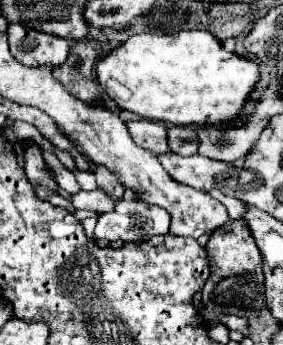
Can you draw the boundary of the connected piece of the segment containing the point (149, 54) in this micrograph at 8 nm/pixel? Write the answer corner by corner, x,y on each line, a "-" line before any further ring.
179,31
179,33
143,33
143,35
133,35
129,37
119,49
115,49
111,55
107,55
105,59
99,59
97,63
97,79
99,83
105,87
105,93
121,107
121,109
127,109
127,111
133,111
137,115
141,115
143,119
149,119
149,121
165,121
165,123
173,123
173,125
215,125
215,123
229,123
229,121
235,121
239,117
239,113
243,111
251,91
257,87
257,83
261,81
261,71
259,71
259,65
251,59
245,59
237,53
231,53
227,51
221,41
209,33
209,31

